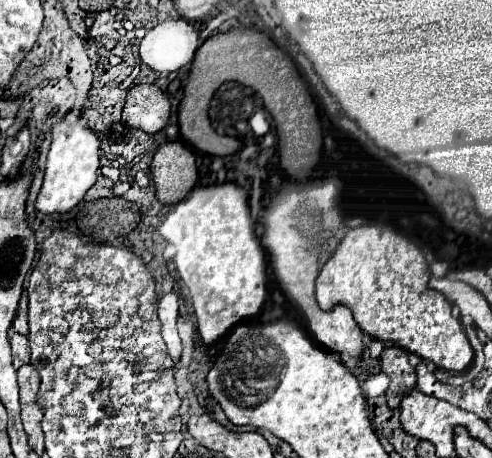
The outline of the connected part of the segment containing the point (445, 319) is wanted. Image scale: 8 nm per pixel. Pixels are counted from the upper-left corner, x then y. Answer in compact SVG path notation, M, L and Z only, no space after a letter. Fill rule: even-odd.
M361 225L351 229L337 253L317 277L317 303L323 311L335 305L351 309L363 335L395 343L445 371L465 371L473 361L473 347L463 325L451 313L451 303L429 289L429 263L421 249L389 225Z

